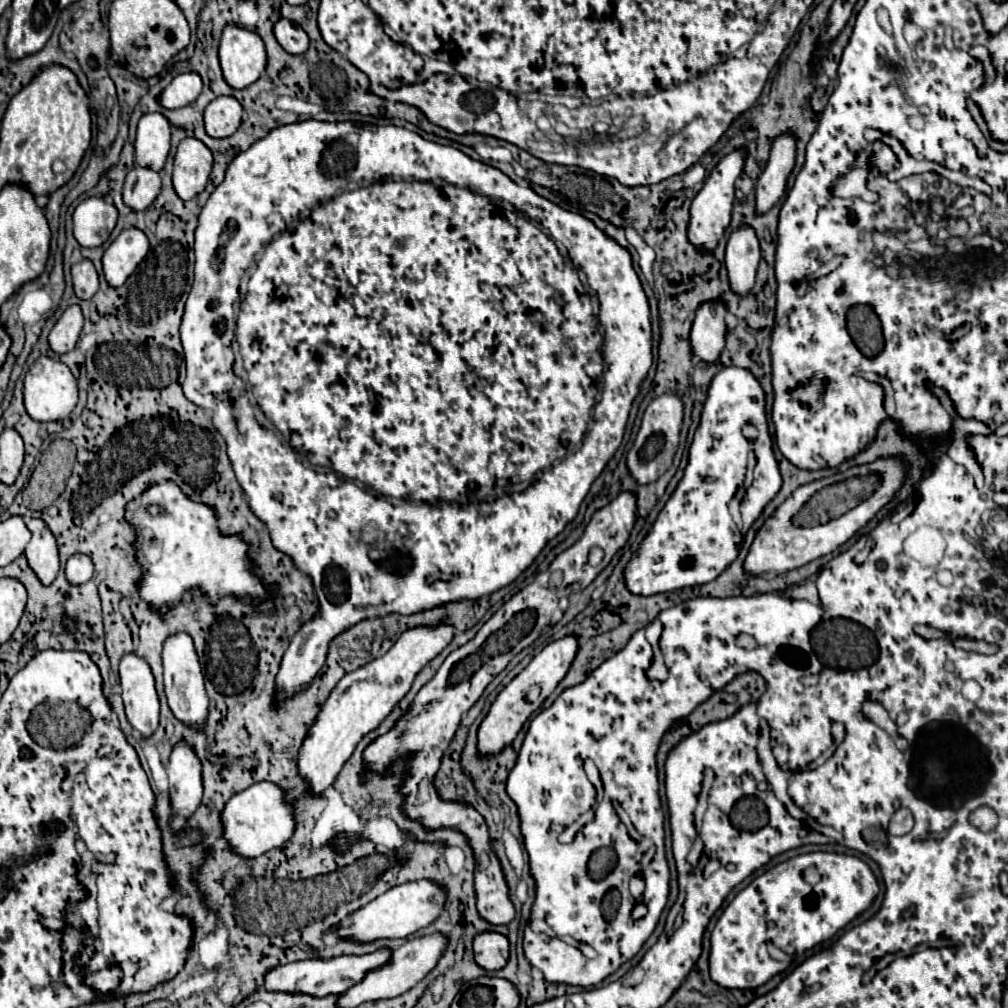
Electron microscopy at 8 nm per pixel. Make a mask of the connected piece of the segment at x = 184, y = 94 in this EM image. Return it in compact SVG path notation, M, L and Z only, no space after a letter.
M180 73L172 83L162 91L162 105L166 109L178 109L192 103L202 91L202 79L198 73Z

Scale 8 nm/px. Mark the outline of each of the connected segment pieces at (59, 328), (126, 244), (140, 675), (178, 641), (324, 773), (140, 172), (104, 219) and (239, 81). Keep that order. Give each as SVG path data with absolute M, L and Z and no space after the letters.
M70 305L62 317L56 321L56 325L52 327L50 331L50 347L62 355L62 353L68 353L74 349L76 341L78 341L78 335L82 331L82 325L84 325L84 317L82 317L82 311L78 305Z
M130 227L124 229L104 251L102 265L108 285L122 287L124 281L132 275L132 271L138 267L138 263L148 253L148 237L144 231Z
M128 653L120 661L120 685L126 705L128 721L142 735L150 737L158 727L158 695L154 687L154 675L146 659L136 653Z
M186 631L168 635L162 649L162 663L164 663L164 687L166 687L166 697L172 713L180 721L188 723L192 729L202 729L208 717L208 695L204 689L204 675L202 675L202 667L200 667L192 637Z
M450 625L440 627L416 627L404 631L394 647L380 659L374 659L366 663L364 667L358 667L356 671L344 675L340 683L330 693L328 701L322 705L322 711L316 719L316 723L310 727L310 733L300 749L300 773L308 779L312 791L316 795L322 795L332 783L336 781L336 775L340 773L342 765L350 759L352 751L360 743L360 739L374 731L398 705L398 701L410 691L414 677L418 671L434 659L454 637L454 629Z
M134 165L126 175L124 203L134 211L144 211L154 203L160 193L160 187L162 179L158 171Z
M88 197L74 211L74 237L82 247L100 247L116 225L118 209L114 203Z
M232 23L224 27L220 65L230 87L244 89L254 83L266 69L266 51L260 35Z

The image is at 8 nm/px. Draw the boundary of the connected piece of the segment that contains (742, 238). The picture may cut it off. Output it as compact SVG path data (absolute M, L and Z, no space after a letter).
M740 225L732 231L726 243L726 269L730 277L730 285L736 293L746 295L756 277L760 261L760 241L756 231L750 225Z

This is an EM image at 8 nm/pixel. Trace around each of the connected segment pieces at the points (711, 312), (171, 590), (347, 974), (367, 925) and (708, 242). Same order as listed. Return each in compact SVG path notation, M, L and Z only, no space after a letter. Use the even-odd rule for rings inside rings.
M706 301L696 309L696 319L692 325L692 351L706 363L712 363L718 359L720 351L724 349L726 341L726 317L728 309L724 303L718 301Z
M172 481L152 485L142 493L142 497L128 503L128 519L140 533L140 549L144 547L152 555L138 557L138 561L146 571L140 581L140 595L154 607L174 603L186 593L192 593L194 587L200 587L208 595L210 603L216 603L224 595L234 595L236 599L250 595L254 601L262 599L264 585L260 577L252 573L252 565L246 555L248 545L240 539L240 535L220 535L214 509L190 501ZM150 503L162 505L164 513L150 515L146 511L146 505ZM144 531L154 539L146 539Z
M380 949L368 955L340 955L332 959L304 959L304 961L294 961L282 967L272 969L266 979L264 987L268 991L288 991L288 993L310 993L316 997L324 997L330 993L344 993L348 987L354 987L364 979L368 971L374 971L376 967L384 967L390 963L392 951L390 949Z
M430 879L402 883L398 887L388 889L386 893L382 893L380 897L370 901L366 907L352 913L352 923L340 925L334 935L342 937L342 939L350 937L354 941L374 941L374 939L382 939L382 937L392 937L392 939L408 937L408 935L416 933L418 929L428 927L432 921L436 921L440 917L440 913L444 911L444 903L446 903L446 889Z
M736 149L728 155L724 155L720 159L720 163L710 171L710 175L704 181L704 187L700 189L700 193L694 197L692 207L690 207L690 227L688 227L688 237L690 241L702 249L702 251L710 251L716 247L716 243L722 239L724 229L730 223L730 213L732 213L732 199L734 199L734 183L742 173L744 167L744 159L746 159L748 151L746 149Z

